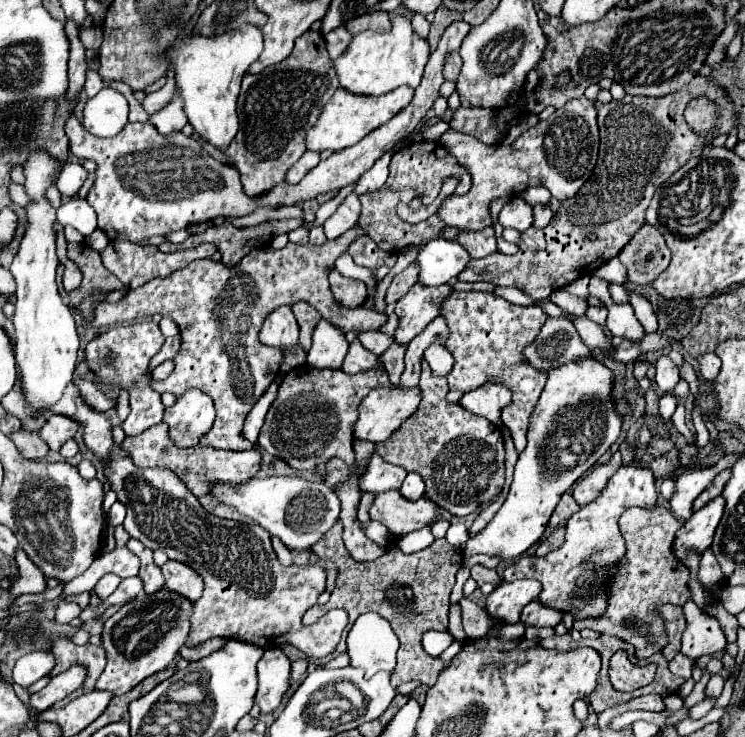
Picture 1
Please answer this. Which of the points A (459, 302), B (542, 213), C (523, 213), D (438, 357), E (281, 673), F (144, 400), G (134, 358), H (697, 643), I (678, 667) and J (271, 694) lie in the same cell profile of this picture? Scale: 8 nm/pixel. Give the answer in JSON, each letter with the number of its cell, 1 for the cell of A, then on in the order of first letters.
{"A":1,"B":2,"C":3,"D":4,"E":5,"F":6,"G":6,"H":7,"I":8,"J":5}

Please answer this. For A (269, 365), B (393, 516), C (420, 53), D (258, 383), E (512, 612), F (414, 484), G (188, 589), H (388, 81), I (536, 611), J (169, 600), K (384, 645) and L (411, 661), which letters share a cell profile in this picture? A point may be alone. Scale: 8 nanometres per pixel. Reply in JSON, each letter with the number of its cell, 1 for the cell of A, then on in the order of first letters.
{"A":1,"B":2,"C":3,"D":1,"E":4,"F":5,"G":6,"H":3,"I":7,"J":8,"K":9,"L":10}

